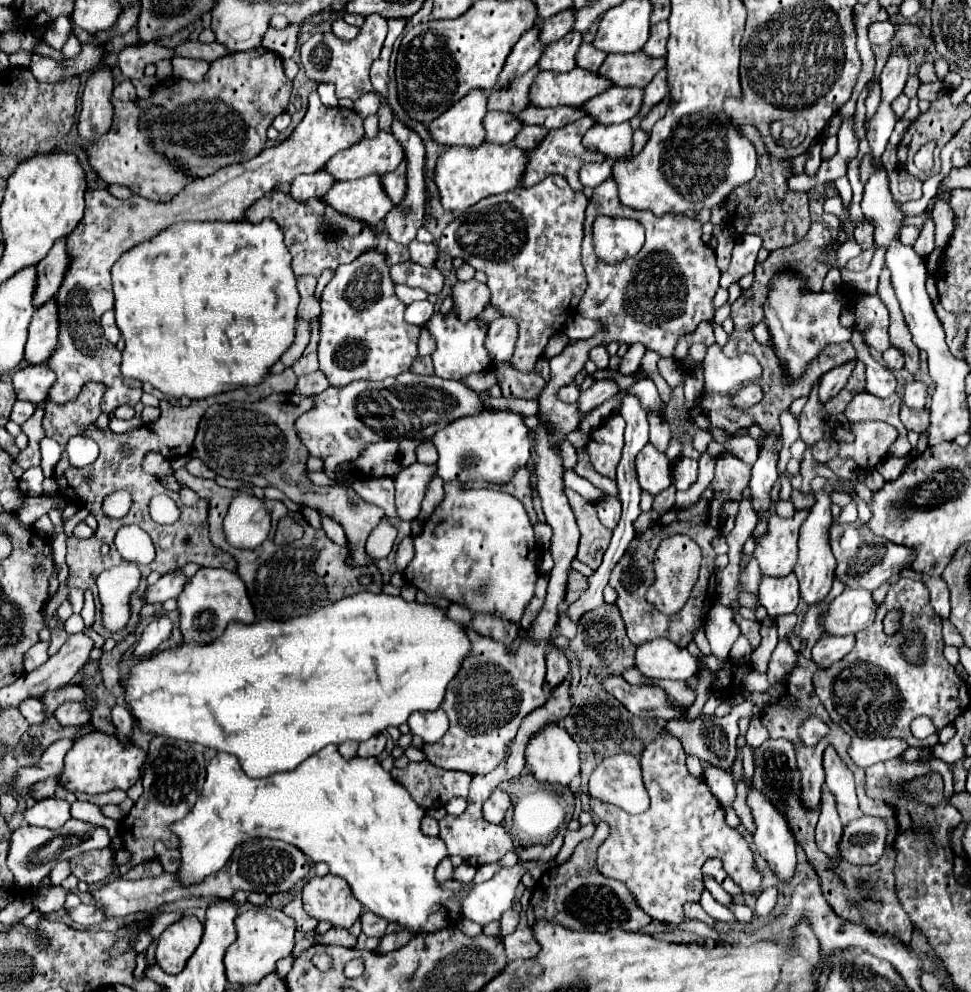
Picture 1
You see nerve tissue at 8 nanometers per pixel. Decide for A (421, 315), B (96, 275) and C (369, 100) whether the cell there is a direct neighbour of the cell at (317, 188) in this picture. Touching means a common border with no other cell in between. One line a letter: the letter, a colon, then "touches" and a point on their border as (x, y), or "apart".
A: apart
B: touches (307, 173)
C: apart

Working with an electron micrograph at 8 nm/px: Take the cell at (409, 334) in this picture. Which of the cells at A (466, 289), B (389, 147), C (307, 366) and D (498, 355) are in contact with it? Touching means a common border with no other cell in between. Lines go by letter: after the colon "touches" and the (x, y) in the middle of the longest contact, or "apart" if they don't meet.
A: apart
B: apart
C: touches (318, 343)
D: apart

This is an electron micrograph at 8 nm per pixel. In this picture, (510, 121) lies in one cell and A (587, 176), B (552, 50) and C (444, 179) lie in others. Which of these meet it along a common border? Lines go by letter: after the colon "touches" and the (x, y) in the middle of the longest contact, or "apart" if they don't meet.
A: apart
B: apart
C: touches (498, 143)

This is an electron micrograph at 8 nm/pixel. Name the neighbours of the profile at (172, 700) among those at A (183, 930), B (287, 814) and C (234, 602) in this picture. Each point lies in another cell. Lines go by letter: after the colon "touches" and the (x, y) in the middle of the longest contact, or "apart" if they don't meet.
A: apart
B: touches (273, 773)
C: touches (222, 634)

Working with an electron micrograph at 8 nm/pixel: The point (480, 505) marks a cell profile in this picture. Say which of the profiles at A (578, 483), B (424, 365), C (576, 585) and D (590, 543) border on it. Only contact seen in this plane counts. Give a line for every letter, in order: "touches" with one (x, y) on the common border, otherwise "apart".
A: apart
B: apart
C: apart
D: apart

